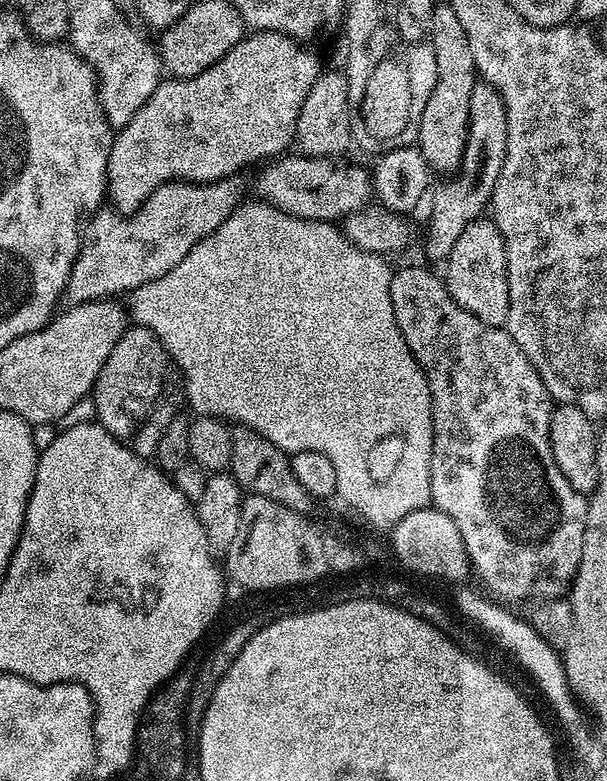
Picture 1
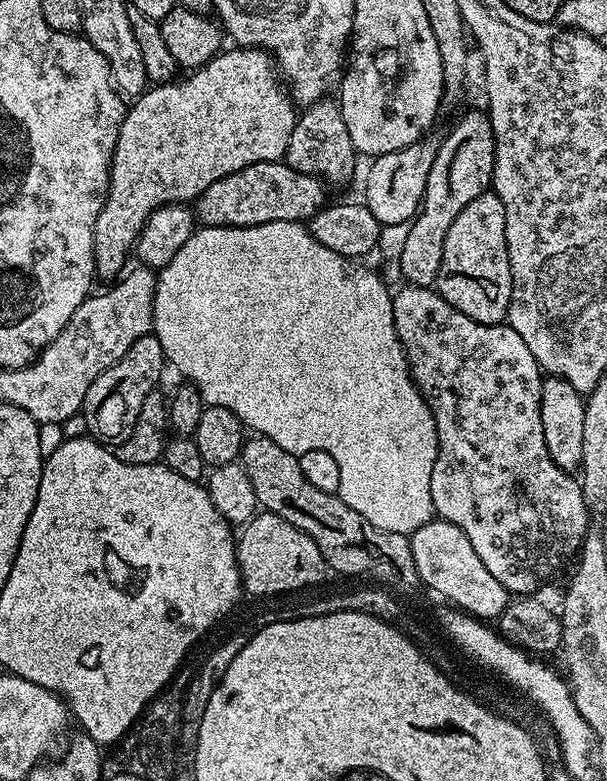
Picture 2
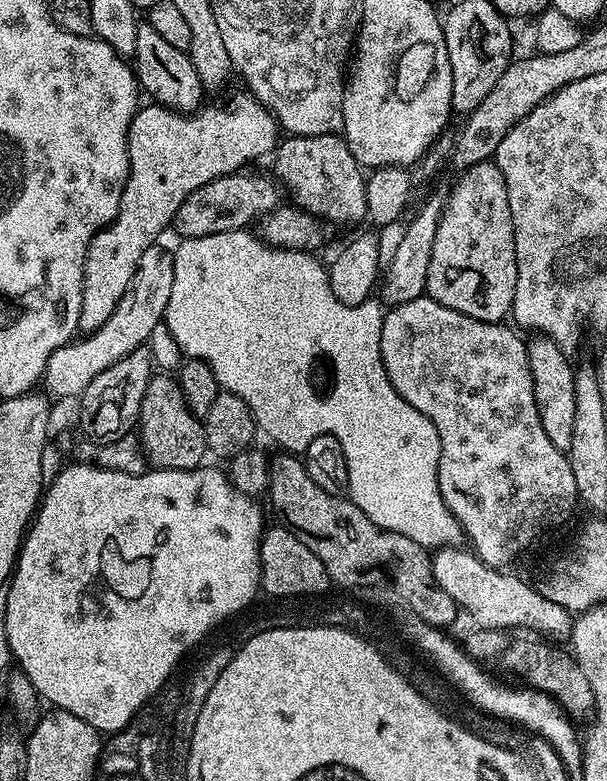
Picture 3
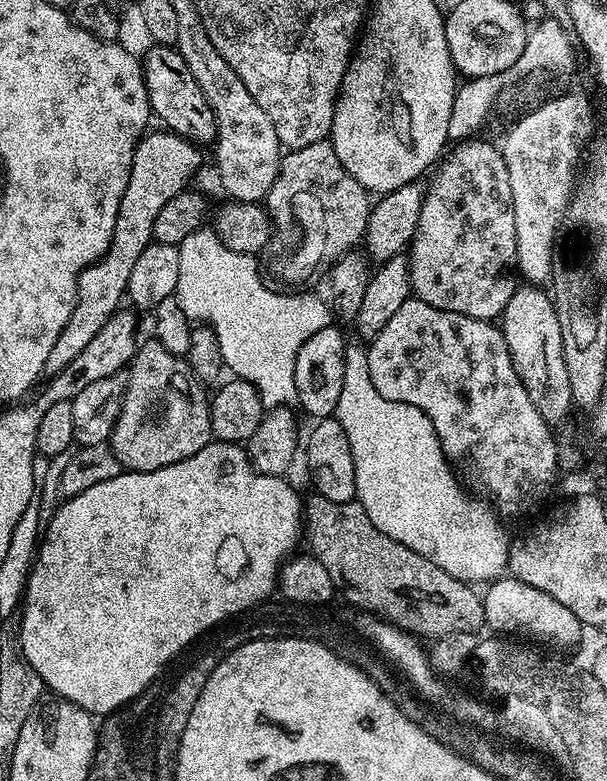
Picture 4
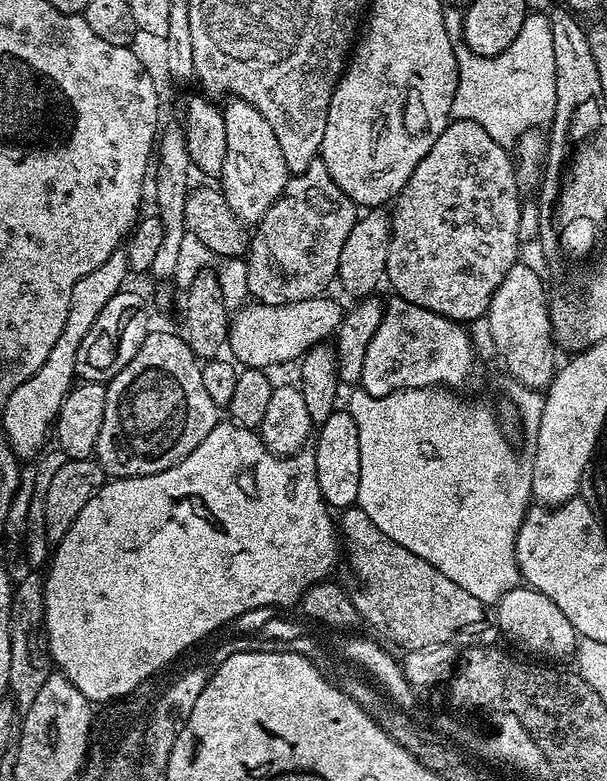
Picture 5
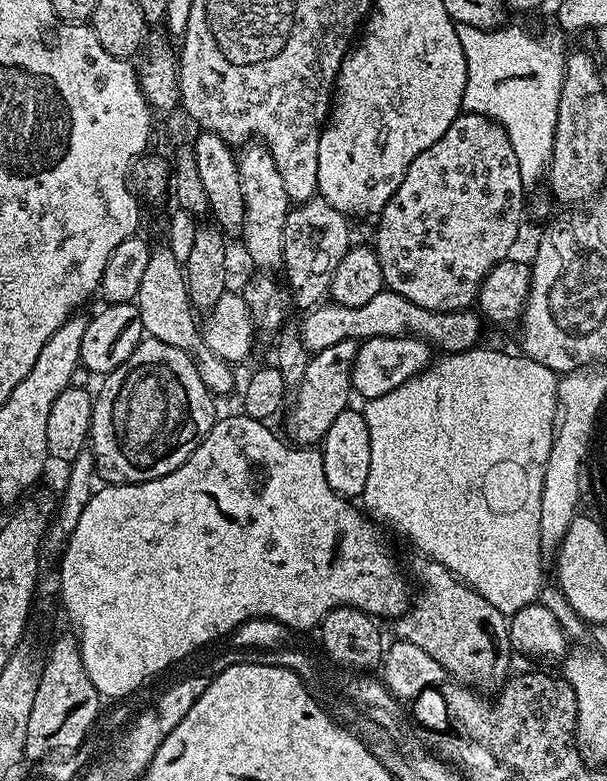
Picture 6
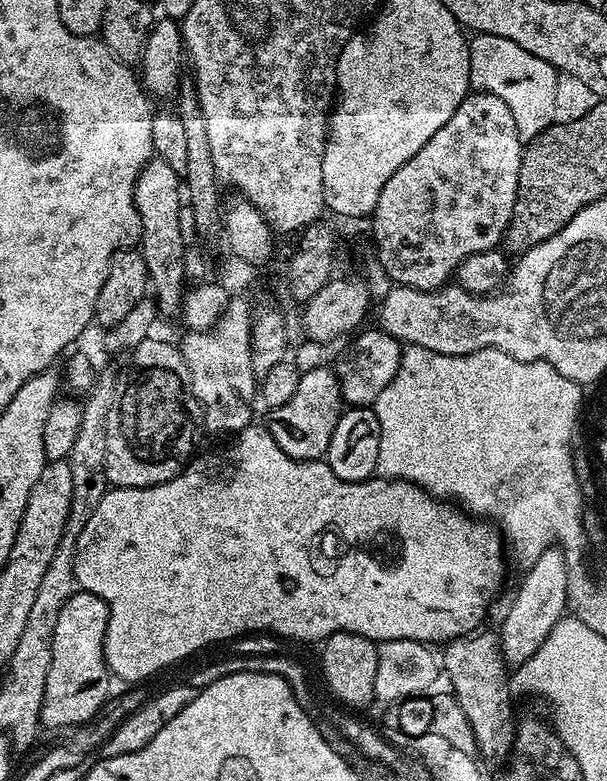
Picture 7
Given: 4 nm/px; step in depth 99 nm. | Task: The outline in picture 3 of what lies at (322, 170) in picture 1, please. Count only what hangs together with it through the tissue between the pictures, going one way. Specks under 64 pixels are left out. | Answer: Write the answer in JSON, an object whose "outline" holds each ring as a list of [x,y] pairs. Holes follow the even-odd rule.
{"outline":[[[241,170],[232,172],[229,176],[219,176],[210,182],[206,182],[206,186],[198,186],[198,190],[194,190],[194,194],[190,194],[190,198],[186,198],[186,202],[182,202],[182,206],[178,206],[176,217],[172,219],[171,227],[176,228],[177,237],[180,238],[202,238],[206,234],[222,234],[223,232],[239,232],[247,229],[257,221],[257,218],[264,216],[268,212],[281,207],[280,192],[282,196],[282,188],[279,183],[271,175],[268,176],[247,176],[247,171]]]}

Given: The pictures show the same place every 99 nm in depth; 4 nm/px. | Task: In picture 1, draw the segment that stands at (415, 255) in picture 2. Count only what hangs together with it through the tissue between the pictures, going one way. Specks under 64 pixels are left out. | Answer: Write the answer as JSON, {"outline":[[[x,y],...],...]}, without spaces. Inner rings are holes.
{"outline":[[[477,79],[474,90],[470,90],[470,116],[466,130],[466,146],[462,150],[462,162],[455,173],[440,185],[433,187],[432,213],[428,216],[428,233],[424,236],[424,252],[432,260],[447,261],[454,242],[458,242],[462,230],[470,222],[481,219],[492,203],[494,186],[502,174],[506,162],[506,106],[494,86]]]}

